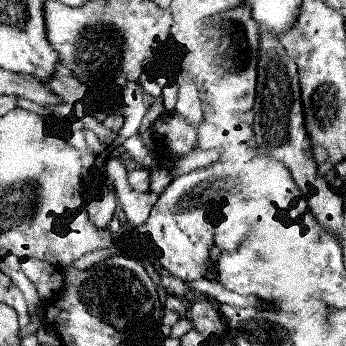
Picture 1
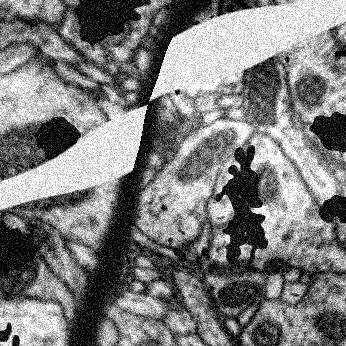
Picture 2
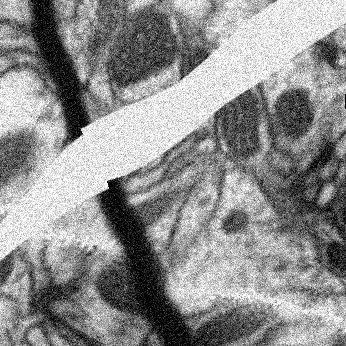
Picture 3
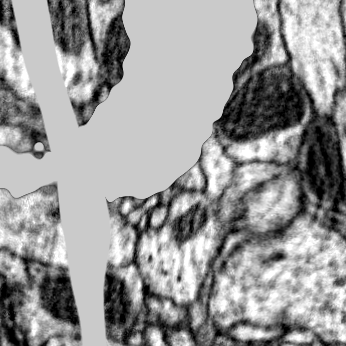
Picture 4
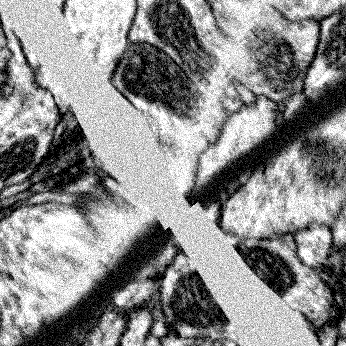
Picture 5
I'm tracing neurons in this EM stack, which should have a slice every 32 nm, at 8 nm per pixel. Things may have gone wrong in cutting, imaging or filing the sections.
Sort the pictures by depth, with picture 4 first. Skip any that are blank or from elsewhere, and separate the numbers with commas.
4, 5, 3, 1, 2

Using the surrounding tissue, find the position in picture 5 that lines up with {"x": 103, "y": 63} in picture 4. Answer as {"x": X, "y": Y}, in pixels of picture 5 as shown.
{"x": 298, "y": 77}

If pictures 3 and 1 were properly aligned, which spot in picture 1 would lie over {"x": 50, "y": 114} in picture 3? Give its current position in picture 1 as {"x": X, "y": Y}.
{"x": 56, "y": 165}

